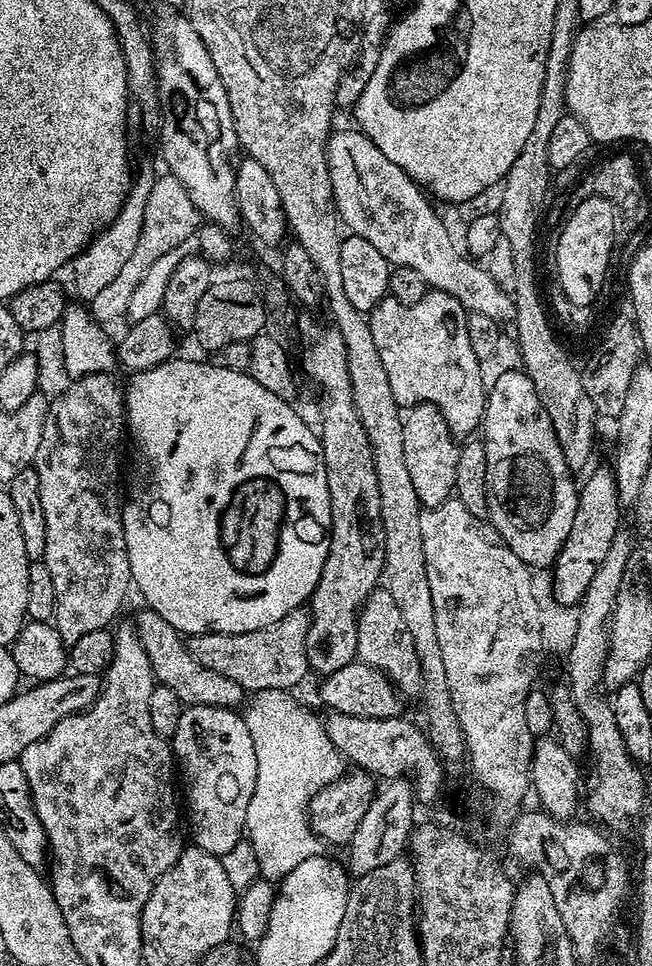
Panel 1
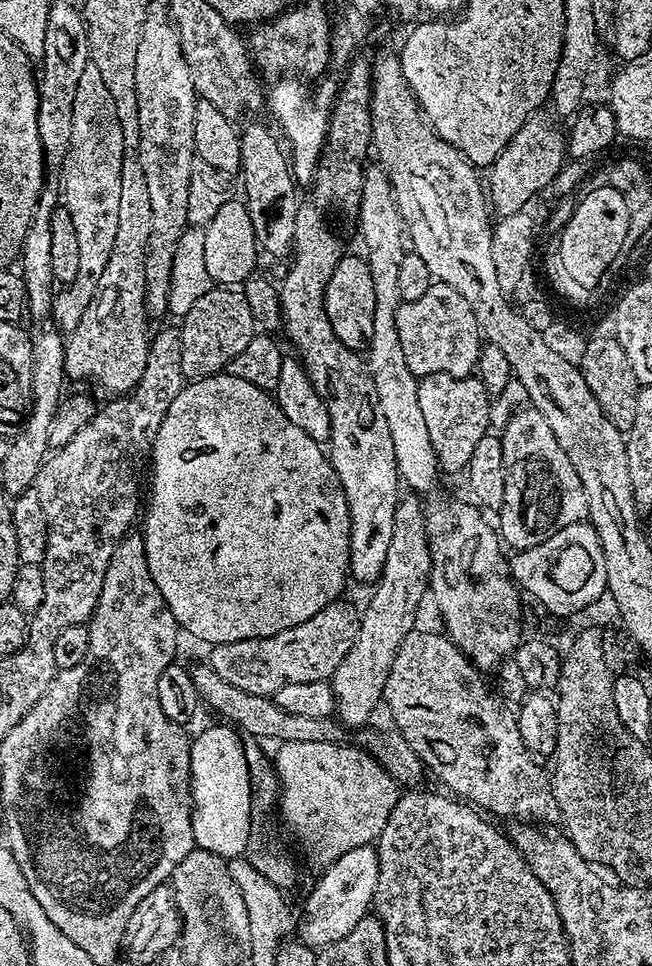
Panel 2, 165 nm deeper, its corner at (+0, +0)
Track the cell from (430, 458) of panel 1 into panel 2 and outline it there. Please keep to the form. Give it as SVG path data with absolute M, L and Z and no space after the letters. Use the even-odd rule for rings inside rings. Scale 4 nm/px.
M445 372L419 377L418 406L426 418L426 430L430 430L430 442L434 446L436 463L448 472L463 473L467 469L474 450L483 436L489 435L488 388L475 375L451 376Z

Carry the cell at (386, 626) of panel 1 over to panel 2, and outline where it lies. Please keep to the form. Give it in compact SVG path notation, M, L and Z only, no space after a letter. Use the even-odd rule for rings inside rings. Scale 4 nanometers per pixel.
M413 630L406 634L384 687L383 703L386 708L388 704L393 722L400 727L397 728L399 736L415 750L425 769L433 772L449 788L445 788L449 793L465 798L485 813L509 812L512 816L520 816L516 818L541 816L544 820L555 821L558 809L549 773L544 773L540 765L543 763L538 762L522 740L516 712L505 703L504 697L491 688L492 693L484 685L485 673L473 666L472 661L447 635L439 631L420 631Z

